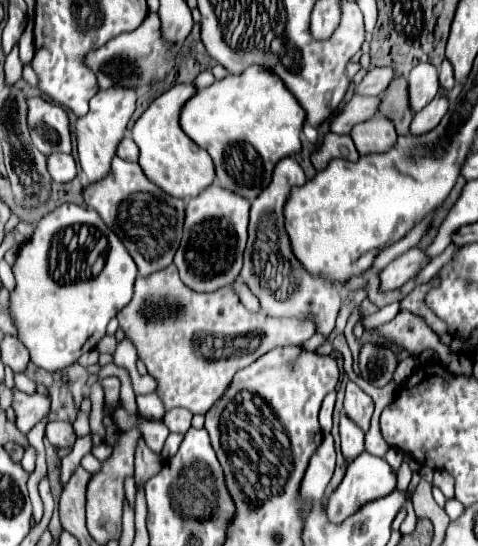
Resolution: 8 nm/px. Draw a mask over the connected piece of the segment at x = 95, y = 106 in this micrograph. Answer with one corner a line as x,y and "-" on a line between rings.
111,88
111,90
99,90
91,102
89,102
89,114
83,118
77,118
77,152
83,172
87,174
87,182
97,182
105,178
111,170
111,158
115,156
115,150
119,142
125,136
127,122
135,110
137,92
133,88

